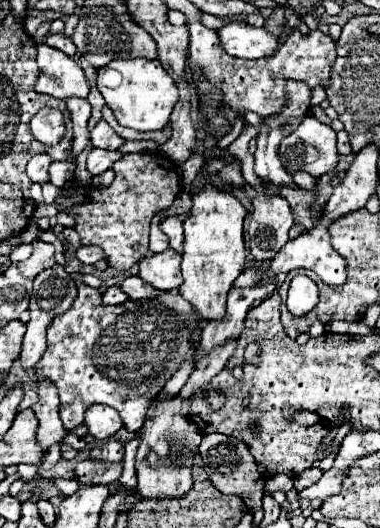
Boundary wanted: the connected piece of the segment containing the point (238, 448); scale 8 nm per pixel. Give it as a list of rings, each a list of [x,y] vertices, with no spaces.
[[[204,434],[200,448],[198,448],[202,460],[204,460],[204,470],[210,478],[210,482],[220,490],[222,494],[238,494],[250,510],[260,510],[262,508],[262,496],[264,496],[264,480],[256,468],[256,460],[250,454],[248,444],[234,436],[226,434]]]

